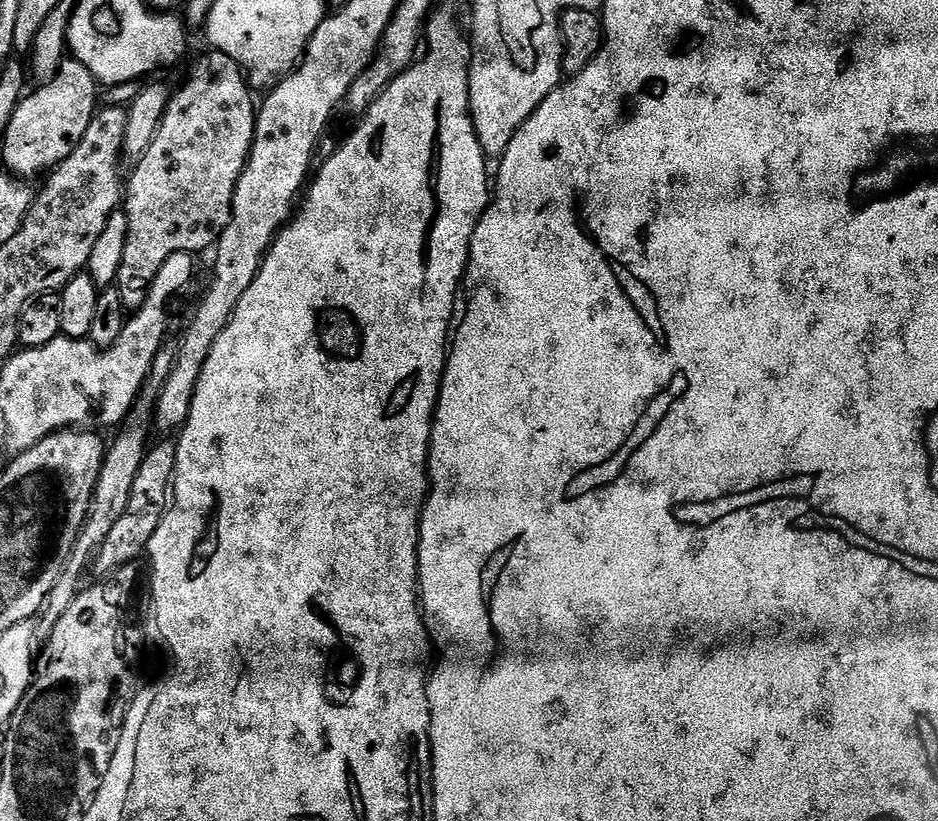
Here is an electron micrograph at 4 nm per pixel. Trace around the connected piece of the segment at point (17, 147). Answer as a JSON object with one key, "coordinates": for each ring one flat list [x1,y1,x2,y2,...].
{"coordinates":[[65,58,51,80,36,87,40,88,33,92,31,89,16,107,10,118,10,126,6,126,6,134,2,137,3,167,17,178,43,177,51,173,74,151,78,142,82,142,86,126,90,126,98,111,98,82,94,74,90,74,90,70,86,70,86,66,82,66,82,62,75,58]]}

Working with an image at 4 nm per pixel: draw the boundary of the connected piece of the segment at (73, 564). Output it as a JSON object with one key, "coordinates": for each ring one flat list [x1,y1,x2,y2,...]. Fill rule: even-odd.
{"coordinates":[[165,342,160,347,150,366,150,374,146,378,144,389,141,390,139,398,136,399,136,405,129,410,128,417,123,424,119,425,118,431,115,433,117,436,110,440,107,445,102,470,98,474,98,482,94,486,94,498,90,502,88,517,70,550,68,560,64,563,64,569,54,586,54,590,47,598,47,611,39,617,36,624,37,637,46,638,49,636,56,625,57,614,70,610,70,602,74,602,77,592,81,591,80,579,83,578,84,571,89,571,94,560,94,553,106,541,106,536,116,525,118,518,122,518,122,514,125,513,129,505,130,490,133,489,134,478,137,477,143,459,146,458,150,449,148,439,151,438,152,432,154,433,158,394,162,394,162,386,166,386,166,378,170,378,170,370,174,370,176,349,177,345,172,342],[49,610,52,612,48,612]]}

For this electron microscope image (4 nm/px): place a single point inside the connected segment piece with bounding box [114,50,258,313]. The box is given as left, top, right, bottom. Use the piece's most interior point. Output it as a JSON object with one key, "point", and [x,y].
{"point":[179,199]}

